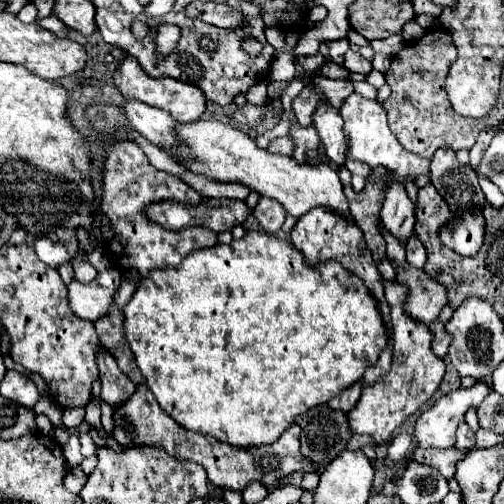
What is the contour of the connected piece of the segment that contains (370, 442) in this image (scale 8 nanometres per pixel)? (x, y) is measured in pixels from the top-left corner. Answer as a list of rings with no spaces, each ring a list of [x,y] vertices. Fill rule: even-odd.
[[[354,434],[348,441],[348,450],[359,450],[364,446],[374,446],[374,439],[368,435]]]

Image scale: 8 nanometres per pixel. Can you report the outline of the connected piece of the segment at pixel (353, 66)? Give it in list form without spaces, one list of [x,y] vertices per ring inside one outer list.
[[[348,50],[346,56],[344,56],[344,66],[350,70],[350,72],[362,72],[362,74],[368,74],[372,70],[372,64],[362,58],[358,52],[354,50]]]

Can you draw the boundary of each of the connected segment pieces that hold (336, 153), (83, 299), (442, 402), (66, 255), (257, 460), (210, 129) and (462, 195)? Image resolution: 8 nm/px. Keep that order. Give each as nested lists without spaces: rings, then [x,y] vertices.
[[[318,106],[318,112],[314,114],[314,126],[318,130],[318,136],[322,140],[322,146],[328,154],[328,158],[334,164],[344,166],[344,162],[346,162],[346,136],[342,132],[340,114],[328,106]]]
[[[102,248],[90,252],[88,260],[96,266],[98,276],[90,284],[72,280],[68,284],[68,300],[76,316],[96,322],[114,306],[114,294],[120,288],[120,272],[110,266],[110,260]]]
[[[474,384],[472,388],[458,388],[442,396],[436,404],[420,414],[414,426],[414,436],[420,448],[450,448],[456,442],[456,428],[464,420],[468,408],[478,408],[490,388]]]
[[[46,234],[36,236],[34,240],[34,250],[38,254],[38,258],[48,264],[50,268],[58,268],[60,264],[66,264],[72,260],[70,252],[66,250],[66,246],[62,242],[52,242]]]
[[[138,384],[134,394],[122,402],[114,410],[114,430],[112,438],[124,448],[138,448],[138,446],[158,446],[164,448],[170,456],[178,460],[194,460],[204,466],[208,480],[218,486],[218,488],[232,488],[232,490],[242,490],[246,488],[248,482],[260,480],[268,488],[276,484],[282,476],[288,476],[292,472],[314,472],[318,466],[316,462],[300,452],[300,430],[298,424],[292,424],[276,442],[266,444],[266,446],[248,446],[248,448],[236,448],[228,442],[220,442],[210,436],[200,436],[196,432],[190,432],[182,428],[176,420],[166,416],[162,412],[160,404],[154,400],[154,394],[146,384]]]
[[[198,120],[192,124],[176,124],[176,148],[166,150],[168,156],[174,156],[178,164],[194,174],[204,174],[218,182],[240,182],[278,200],[288,214],[302,216],[316,206],[330,206],[334,212],[348,216],[348,202],[342,192],[338,174],[328,164],[298,164],[282,154],[270,154],[260,150],[254,140],[236,126],[218,122],[218,120]]]
[[[438,148],[430,162],[430,174],[432,174],[432,184],[442,194],[442,198],[448,202],[450,212],[454,214],[454,218],[448,220],[440,228],[440,236],[438,236],[440,242],[462,256],[474,256],[480,250],[480,246],[484,244],[484,234],[486,234],[486,220],[482,216],[486,196],[478,184],[476,172],[470,166],[462,166],[456,160],[454,150]]]

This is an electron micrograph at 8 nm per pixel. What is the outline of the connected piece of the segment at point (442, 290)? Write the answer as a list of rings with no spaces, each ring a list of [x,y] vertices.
[[[396,264],[392,266],[396,268],[396,278],[410,288],[406,312],[424,324],[434,322],[440,310],[448,304],[446,286],[434,280],[432,276],[428,276],[426,272],[422,272],[422,268],[414,268],[414,266],[398,268]]]

